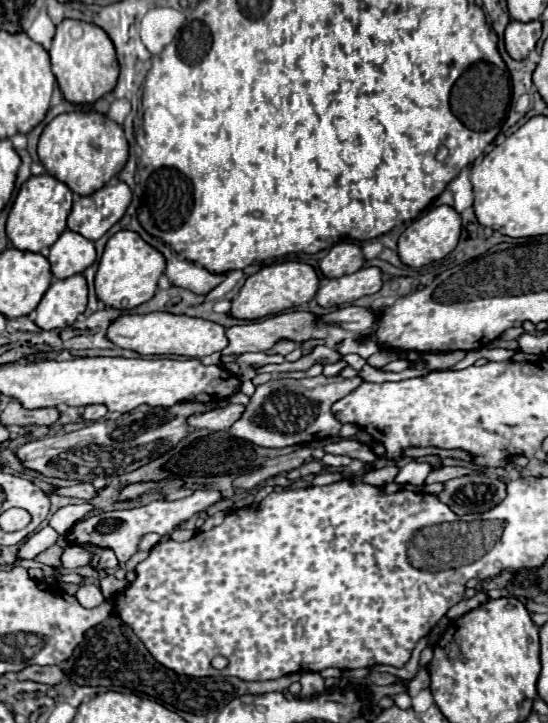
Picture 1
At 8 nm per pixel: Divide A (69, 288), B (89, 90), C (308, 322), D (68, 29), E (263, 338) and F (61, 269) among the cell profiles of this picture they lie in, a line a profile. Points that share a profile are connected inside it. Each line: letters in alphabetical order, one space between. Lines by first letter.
A
B D
C E
F

